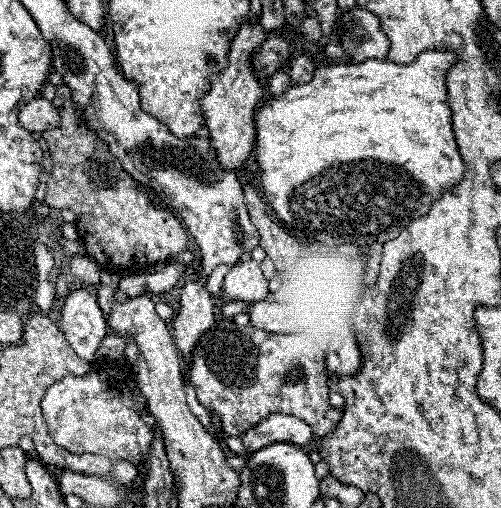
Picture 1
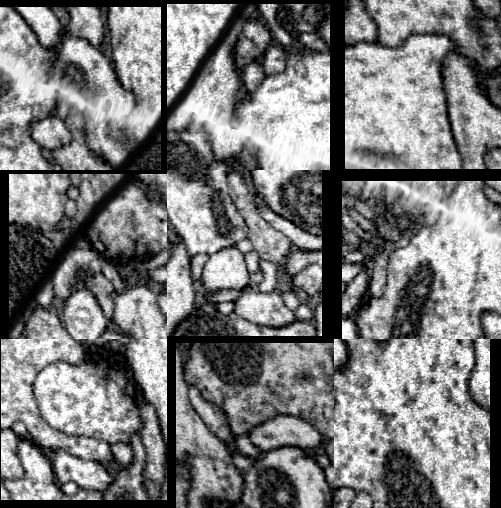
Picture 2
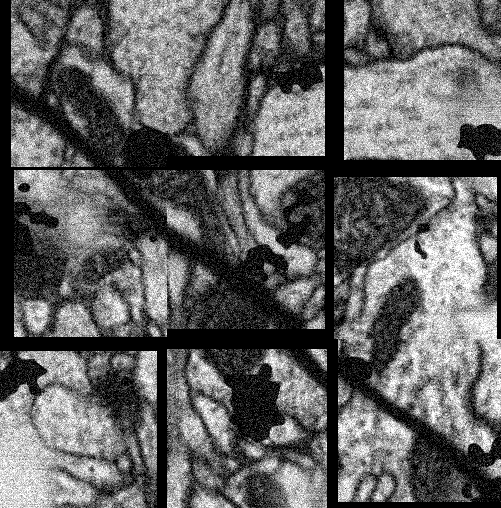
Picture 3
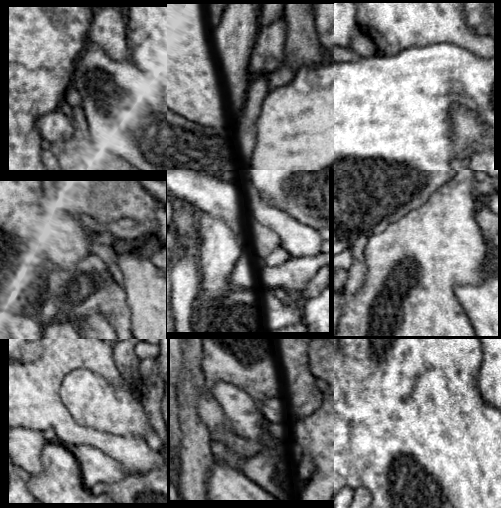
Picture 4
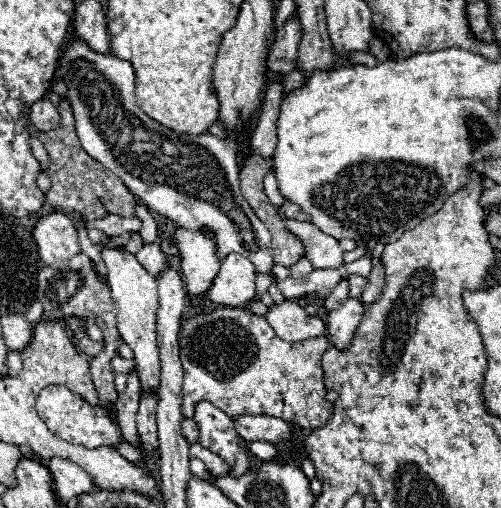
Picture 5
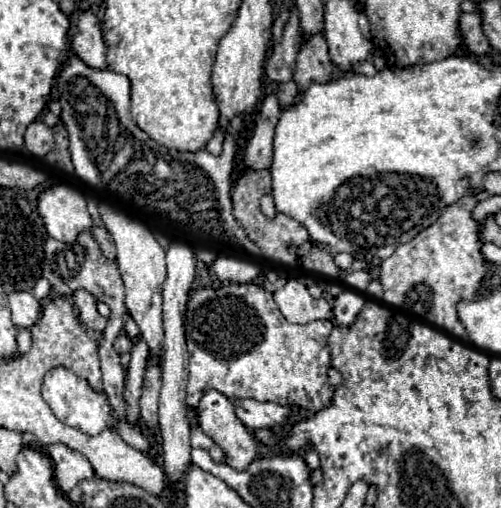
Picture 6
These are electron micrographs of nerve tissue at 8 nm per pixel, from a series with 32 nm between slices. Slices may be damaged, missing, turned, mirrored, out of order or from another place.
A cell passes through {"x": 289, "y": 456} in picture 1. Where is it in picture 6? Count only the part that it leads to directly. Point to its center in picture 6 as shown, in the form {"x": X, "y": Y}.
{"x": 279, "y": 486}

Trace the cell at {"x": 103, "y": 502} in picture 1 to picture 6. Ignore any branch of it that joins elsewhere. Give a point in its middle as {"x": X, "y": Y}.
{"x": 70, "y": 469}

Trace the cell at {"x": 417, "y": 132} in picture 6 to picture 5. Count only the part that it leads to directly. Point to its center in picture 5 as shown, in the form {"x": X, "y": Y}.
{"x": 368, "y": 152}

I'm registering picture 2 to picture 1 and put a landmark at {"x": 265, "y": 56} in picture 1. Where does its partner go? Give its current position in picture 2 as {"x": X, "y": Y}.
{"x": 240, "y": 46}

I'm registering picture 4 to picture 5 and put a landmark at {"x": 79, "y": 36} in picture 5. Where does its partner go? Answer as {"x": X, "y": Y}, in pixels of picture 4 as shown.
{"x": 97, "y": 47}

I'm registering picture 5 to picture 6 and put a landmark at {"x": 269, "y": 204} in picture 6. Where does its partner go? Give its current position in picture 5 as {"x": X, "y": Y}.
{"x": 274, "y": 186}

